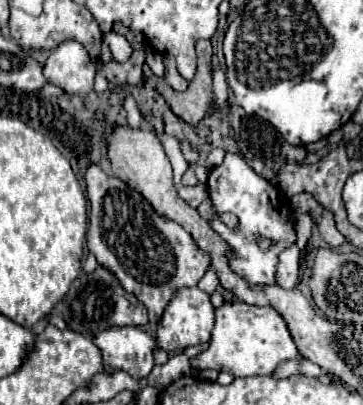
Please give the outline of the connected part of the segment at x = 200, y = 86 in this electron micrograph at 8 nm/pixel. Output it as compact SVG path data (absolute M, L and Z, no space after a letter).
M199 40L197 42L197 60L199 68L195 78L189 82L189 88L185 92L175 92L171 86L157 76L151 76L147 82L153 86L169 104L173 114L181 120L185 120L191 126L197 126L207 110L213 106L213 84L211 84L211 42Z

